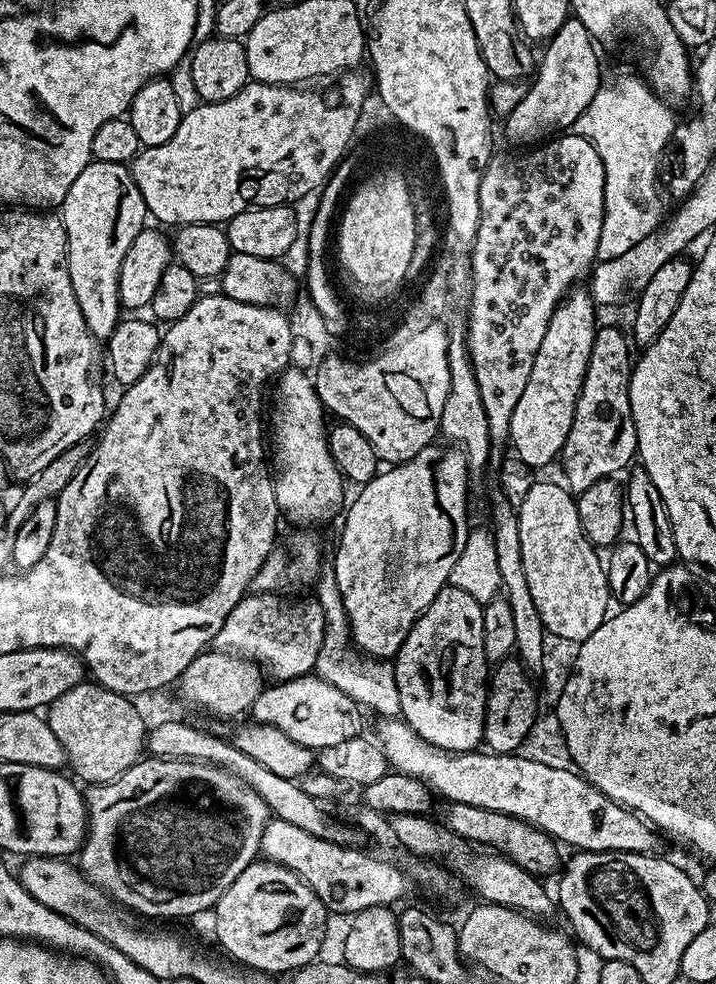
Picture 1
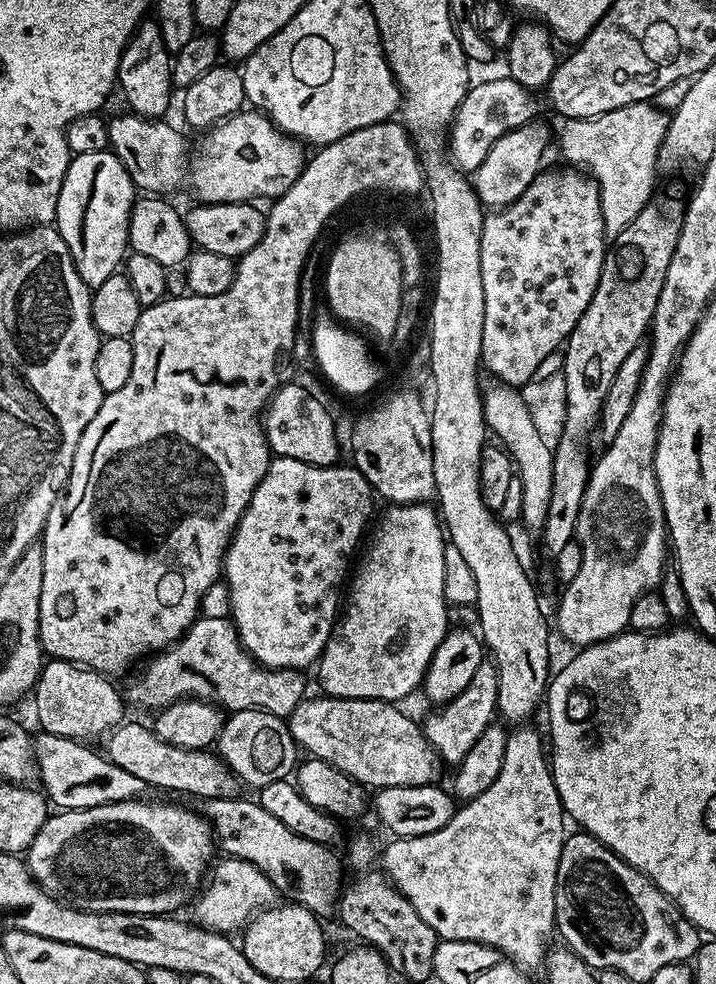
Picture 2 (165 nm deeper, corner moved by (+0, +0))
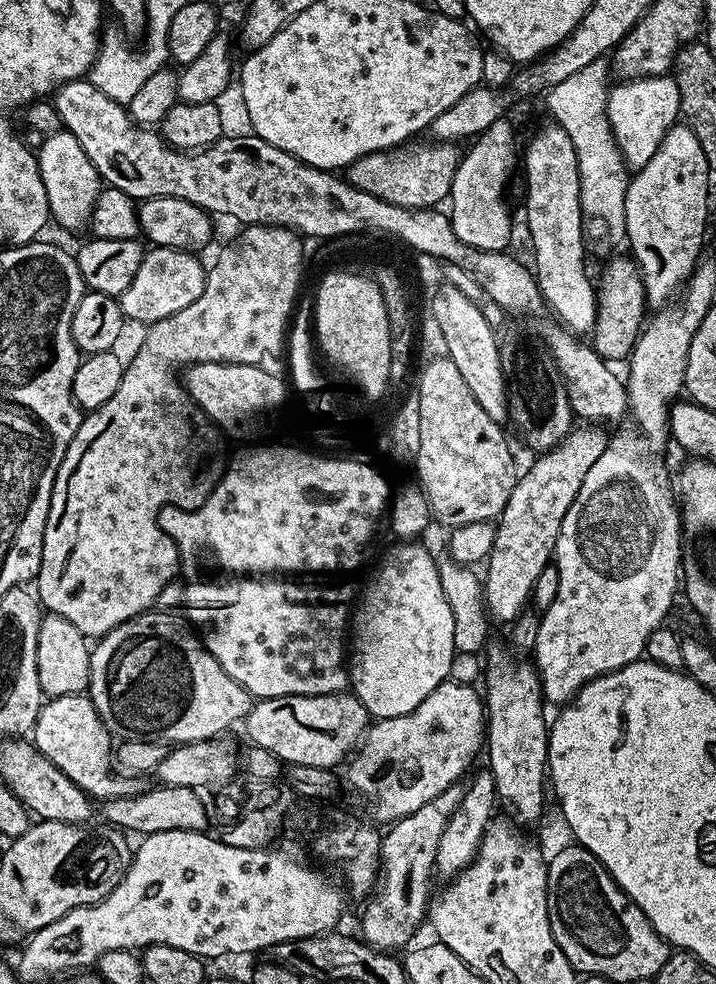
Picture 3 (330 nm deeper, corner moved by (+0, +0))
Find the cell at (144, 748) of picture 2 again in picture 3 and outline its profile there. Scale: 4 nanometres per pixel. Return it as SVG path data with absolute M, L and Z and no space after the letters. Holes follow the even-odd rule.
M87 695L54 696L41 707L30 739L36 749L70 778L93 801L103 802L119 796L137 796L145 791L140 776L122 776L112 767L114 738L106 730L100 715Z

